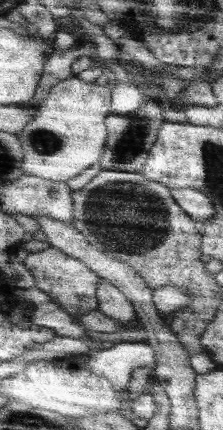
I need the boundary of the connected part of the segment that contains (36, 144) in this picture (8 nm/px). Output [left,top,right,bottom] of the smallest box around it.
[16,76,114,182]

